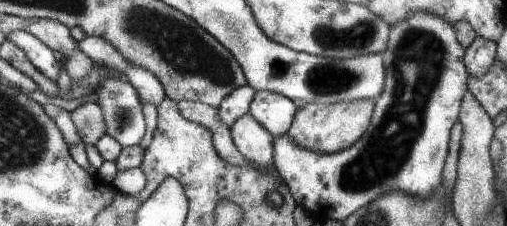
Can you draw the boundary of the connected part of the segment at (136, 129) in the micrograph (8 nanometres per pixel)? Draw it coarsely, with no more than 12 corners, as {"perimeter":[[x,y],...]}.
{"perimeter":[[104,78],[94,93],[107,134],[124,148],[146,133],[135,84]]}

